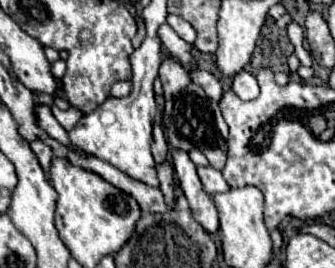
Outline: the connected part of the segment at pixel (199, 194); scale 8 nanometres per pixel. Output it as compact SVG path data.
M174 149L172 163L174 163L176 175L180 179L180 187L182 187L184 195L186 195L186 199L190 203L194 219L204 227L206 233L210 233L210 235L218 233L218 229L220 229L218 211L214 207L212 197L204 191L204 187L202 187L202 183L198 179L196 165L190 161L188 153L180 151L180 149Z

